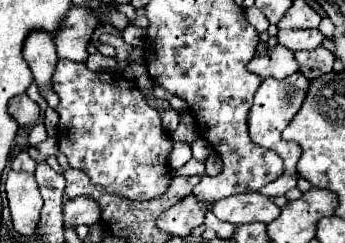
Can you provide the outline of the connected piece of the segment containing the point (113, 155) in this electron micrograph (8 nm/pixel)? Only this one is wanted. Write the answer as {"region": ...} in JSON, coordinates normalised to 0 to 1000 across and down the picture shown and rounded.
{"region":[[[180,243],[162,267],[151,366],[174,391],[174,432],[162,440],[174,473],[168,605],[197,646],[203,687],[243,704],[267,753],[290,753],[319,794],[342,794],[388,827],[441,827],[475,802],[499,737],[499,720],[487,720],[487,638],[504,605],[504,580],[470,523],[458,457],[423,424],[388,333],[354,317],[348,300],[278,300],[243,259]]]}

